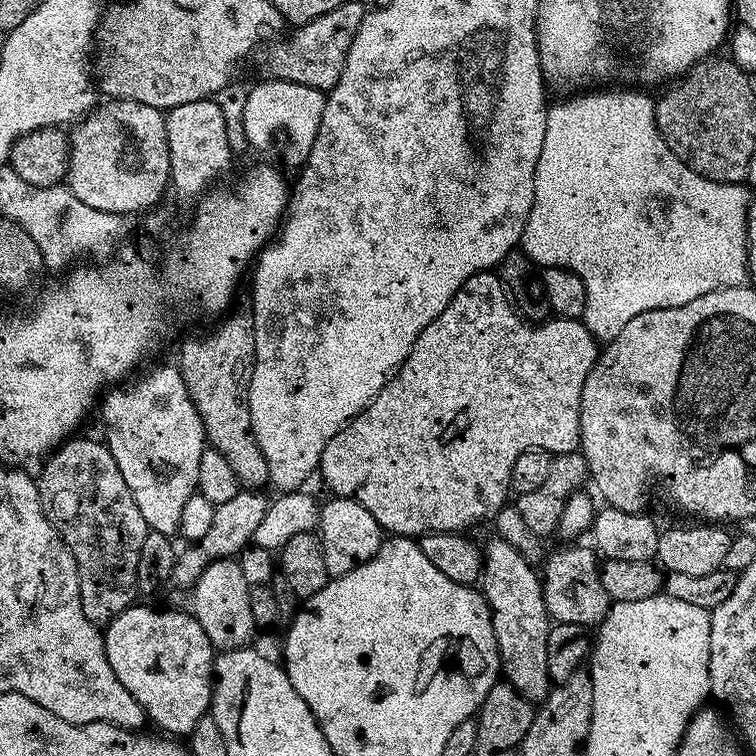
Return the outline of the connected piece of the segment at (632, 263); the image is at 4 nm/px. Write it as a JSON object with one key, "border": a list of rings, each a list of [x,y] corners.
{"border":[[[592,92],[589,96],[576,96],[573,100],[564,100],[561,104],[553,103],[546,118],[546,139],[542,141],[542,154],[538,154],[538,166],[534,170],[534,206],[530,206],[530,214],[526,218],[526,226],[520,235],[519,247],[541,269],[569,268],[578,278],[582,278],[582,286],[586,286],[586,306],[582,317],[590,334],[597,341],[613,340],[630,322],[630,318],[638,318],[646,310],[658,310],[670,306],[682,306],[686,302],[694,302],[694,298],[702,298],[702,294],[710,294],[719,288],[742,288],[749,283],[748,274],[748,201],[749,189],[743,183],[727,184],[714,182],[686,166],[672,151],[662,138],[656,125],[656,106],[653,97],[644,92]]]}

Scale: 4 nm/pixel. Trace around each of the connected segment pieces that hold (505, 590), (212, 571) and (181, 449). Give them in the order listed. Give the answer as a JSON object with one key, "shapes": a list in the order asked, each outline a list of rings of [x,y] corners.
{"shapes":[[[[492,538],[487,545],[483,545],[484,570],[482,573],[482,591],[488,607],[492,610],[492,625],[494,638],[500,651],[500,670],[503,679],[522,694],[522,698],[533,702],[543,702],[550,691],[548,667],[546,666],[546,638],[550,627],[550,617],[544,605],[544,590],[541,577],[537,569],[529,564],[510,542],[499,538]]],[[[239,559],[212,560],[202,570],[198,582],[190,590],[192,596],[191,615],[195,616],[198,626],[206,630],[213,649],[229,652],[235,648],[247,648],[258,635],[254,614],[250,611],[250,579],[244,573],[245,565]]],[[[160,364],[157,368],[150,369],[145,376],[139,376],[131,381],[133,384],[129,388],[113,387],[103,397],[104,424],[108,427],[106,443],[110,454],[114,454],[114,462],[118,462],[118,470],[122,470],[122,478],[126,478],[126,486],[130,486],[130,494],[134,494],[134,502],[138,502],[138,510],[142,510],[142,518],[146,518],[149,529],[172,538],[180,530],[182,506],[186,506],[186,501],[198,492],[198,464],[202,462],[206,447],[204,427],[179,367],[172,365],[171,368],[168,364]]]]}

